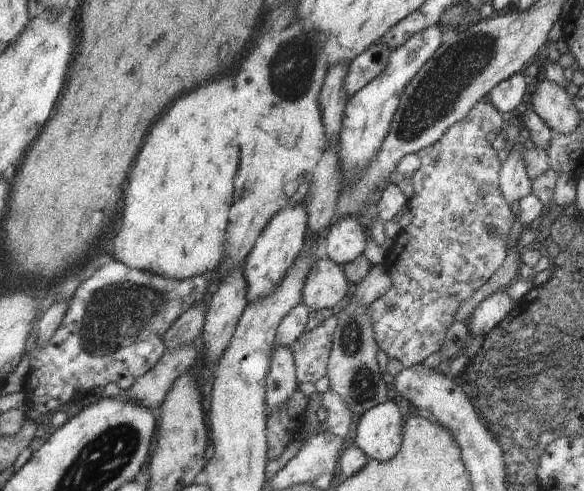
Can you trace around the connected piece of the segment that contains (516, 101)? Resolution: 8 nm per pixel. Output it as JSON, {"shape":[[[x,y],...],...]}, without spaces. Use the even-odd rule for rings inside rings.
{"shape":[[[522,71],[501,81],[495,85],[494,89],[486,96],[486,99],[499,109],[499,112],[511,113],[514,110],[521,110],[523,106],[523,97],[525,97],[527,85],[525,84],[525,72]]]}

